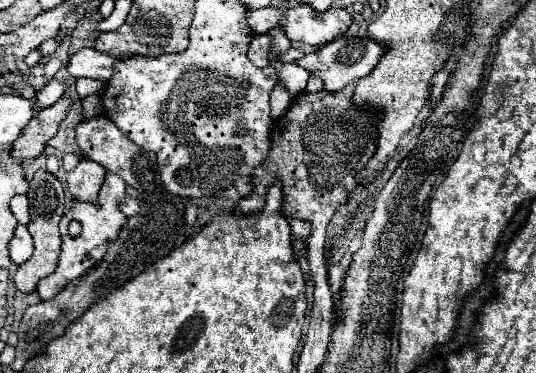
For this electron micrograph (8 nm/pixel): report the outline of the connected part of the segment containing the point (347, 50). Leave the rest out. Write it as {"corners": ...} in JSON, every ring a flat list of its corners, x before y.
{"corners":[[337,38,333,42,327,42,319,50,305,54,301,60,297,60,299,66,303,66,311,76,319,76,323,80,325,92,337,92,343,90,349,82,357,82,359,78,365,78,371,74,371,70,377,66,383,50,369,38]]}

